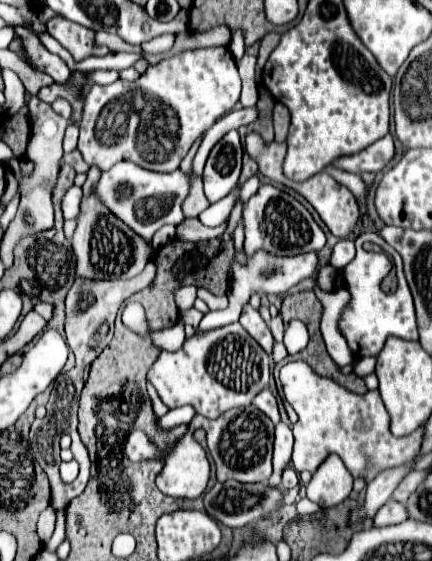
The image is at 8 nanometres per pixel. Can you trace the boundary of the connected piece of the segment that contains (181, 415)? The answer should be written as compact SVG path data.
M192 405L176 407L176 409L170 409L164 417L160 417L160 425L164 429L172 429L172 427L176 427L180 423L190 423L194 415L196 415L196 409Z

